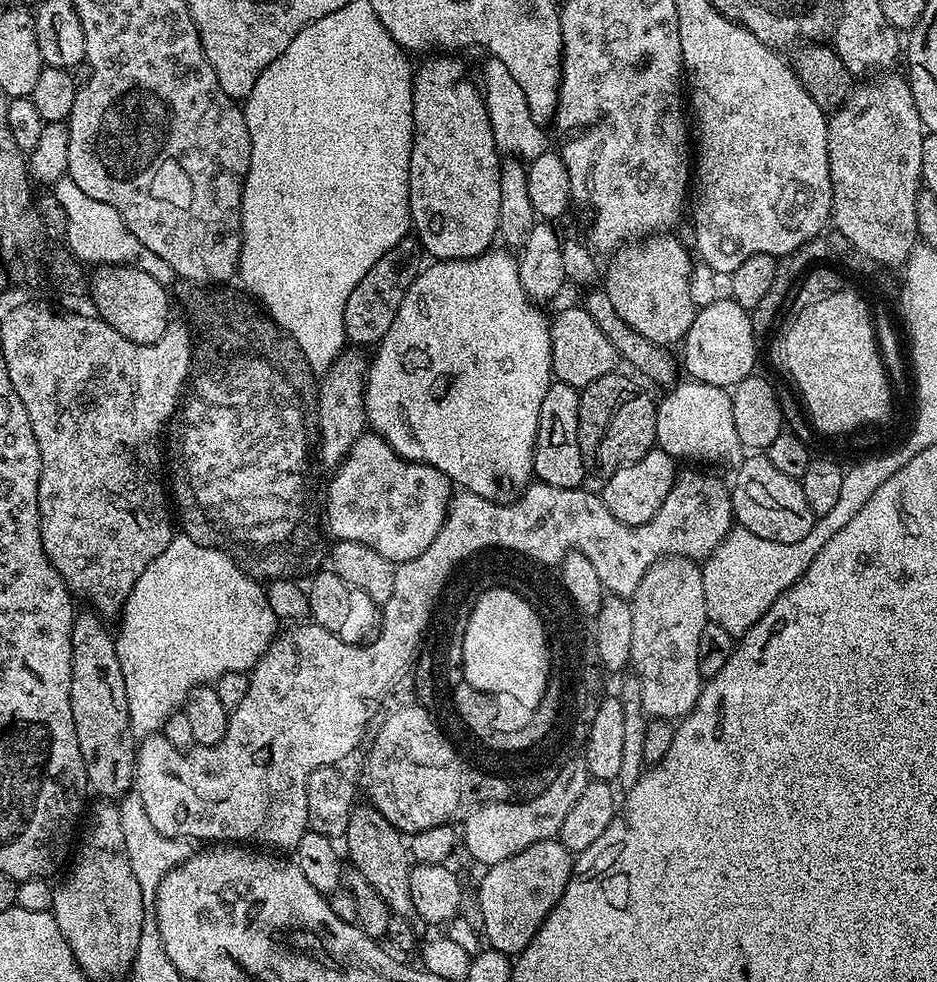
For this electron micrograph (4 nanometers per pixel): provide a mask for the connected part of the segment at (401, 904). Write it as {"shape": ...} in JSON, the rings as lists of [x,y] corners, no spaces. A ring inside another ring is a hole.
{"shape":[[[364,802],[346,816],[346,841],[348,856],[360,876],[384,899],[387,910],[393,916],[416,916],[414,902],[410,898],[410,863],[409,849],[405,837],[391,824],[382,818],[382,814],[371,803]]]}

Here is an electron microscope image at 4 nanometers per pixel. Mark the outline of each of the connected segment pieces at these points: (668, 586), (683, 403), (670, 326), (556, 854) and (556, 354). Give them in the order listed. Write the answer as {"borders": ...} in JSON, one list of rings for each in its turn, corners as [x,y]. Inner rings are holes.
{"borders":[[[[666,556],[642,578],[638,590],[630,598],[634,618],[634,642],[630,642],[631,671],[642,690],[644,711],[649,717],[676,722],[689,716],[700,697],[702,677],[698,670],[698,638],[702,626],[709,624],[706,594],[702,594],[702,568],[685,556]]],[[[686,380],[686,383],[677,383],[661,401],[657,401],[656,407],[656,444],[664,452],[673,456],[676,460],[692,460],[694,462],[706,462],[720,466],[737,468],[746,458],[746,449],[738,438],[738,432],[734,427],[733,404],[731,393],[722,387],[710,386],[708,383],[698,383]]],[[[657,234],[639,242],[629,242],[611,257],[608,273],[603,273],[602,290],[610,298],[610,306],[642,338],[655,344],[665,346],[679,345],[684,335],[690,330],[690,322],[694,322],[698,311],[698,304],[692,301],[692,256],[693,253],[684,249],[684,244],[676,234]]],[[[559,839],[539,840],[526,850],[491,865],[480,880],[480,920],[491,951],[515,958],[534,938],[570,882],[573,853]]],[[[582,306],[564,308],[550,320],[550,346],[552,347],[552,375],[559,383],[569,384],[577,390],[590,386],[598,378],[617,371],[618,353],[598,322]]]]}

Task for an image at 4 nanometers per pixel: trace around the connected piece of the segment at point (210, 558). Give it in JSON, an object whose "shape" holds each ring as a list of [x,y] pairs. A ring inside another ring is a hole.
{"shape":[[[173,535],[170,546],[142,570],[118,617],[120,633],[115,633],[116,649],[126,678],[126,698],[136,734],[156,734],[172,711],[183,709],[188,693],[201,684],[212,684],[222,674],[251,673],[260,655],[277,635],[278,617],[270,610],[265,585],[248,575],[225,552],[195,544],[189,536]]]}

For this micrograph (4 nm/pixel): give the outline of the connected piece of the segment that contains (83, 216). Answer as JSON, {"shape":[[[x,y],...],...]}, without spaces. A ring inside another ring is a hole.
{"shape":[[[63,176],[56,183],[54,192],[61,210],[64,211],[64,220],[68,223],[67,251],[71,252],[77,260],[88,266],[120,264],[124,268],[137,268],[150,274],[150,278],[165,286],[171,285],[171,280],[177,279],[176,271],[170,265],[162,262],[162,258],[158,258],[154,250],[142,246],[142,242],[134,238],[126,222],[122,222],[122,214],[118,214],[114,206],[106,202],[98,202],[98,198],[90,198],[90,194],[85,194],[68,176]]]}

